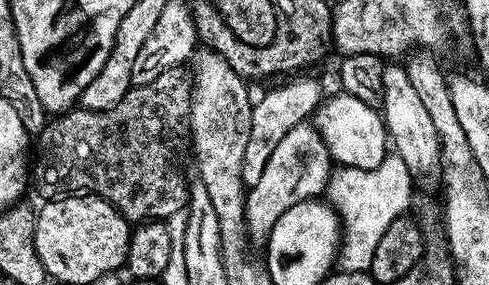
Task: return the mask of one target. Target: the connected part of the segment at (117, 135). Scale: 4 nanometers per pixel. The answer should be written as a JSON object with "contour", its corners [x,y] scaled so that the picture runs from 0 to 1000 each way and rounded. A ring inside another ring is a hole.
{"contour":[[[370,239],[333,242],[327,263],[319,263],[319,277],[311,277],[311,291],[294,291],[292,298],[276,298],[266,309],[237,365],[219,382],[172,382],[153,375],[129,404],[112,407],[108,418],[96,421],[84,467],[74,481],[74,523],[78,509],[78,554],[65,565],[65,649],[88,677],[88,695],[108,698],[129,684],[190,684],[194,691],[211,691],[221,712],[229,712],[235,726],[256,754],[258,772],[268,782],[288,782],[309,768],[342,768],[354,744],[378,737],[384,709],[384,635],[372,625],[372,607],[364,596],[364,579],[356,568],[356,551],[348,540],[348,509],[339,498],[339,463],[356,453],[364,435],[378,428],[389,407],[389,344],[393,337],[393,284],[387,267],[372,260]]]}

